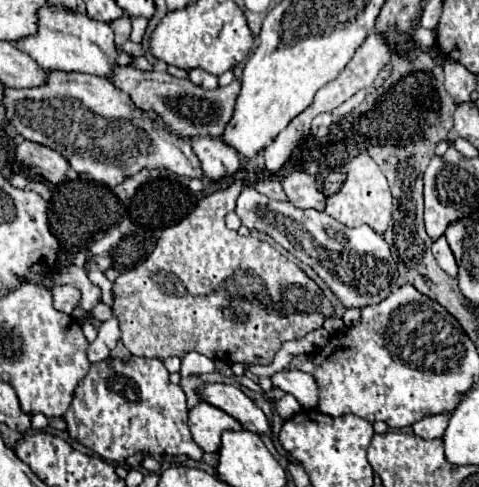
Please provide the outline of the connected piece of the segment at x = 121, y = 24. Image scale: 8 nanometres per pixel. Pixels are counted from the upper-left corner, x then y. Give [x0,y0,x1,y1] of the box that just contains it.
[110,16,130,46]

